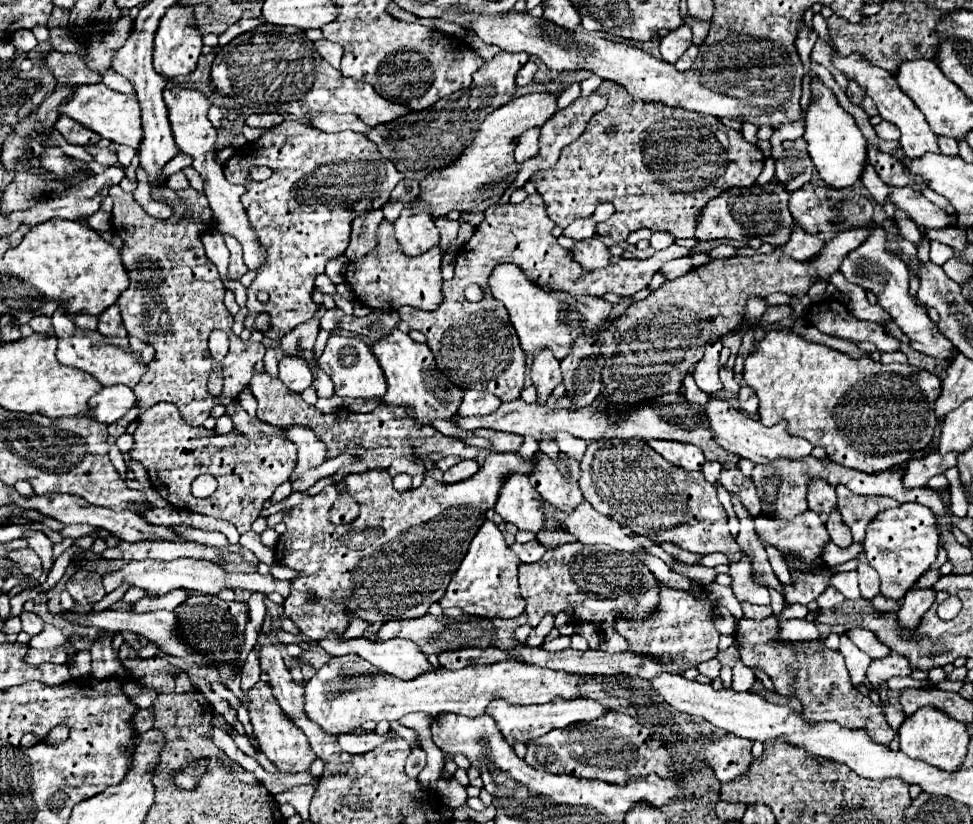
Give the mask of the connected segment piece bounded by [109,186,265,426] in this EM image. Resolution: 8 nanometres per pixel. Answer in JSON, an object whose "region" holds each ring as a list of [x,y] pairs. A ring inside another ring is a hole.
{"region":[[[119,186],[109,190],[113,198],[113,228],[125,242],[121,248],[123,264],[129,272],[131,286],[121,294],[117,306],[123,316],[123,324],[129,336],[151,344],[155,358],[149,362],[147,372],[133,388],[137,402],[135,406],[145,412],[159,402],[171,402],[179,408],[181,418],[191,426],[203,426],[215,404],[227,406],[239,392],[249,386],[253,366],[263,360],[265,346],[251,340],[241,340],[231,332],[233,316],[223,306],[225,286],[219,280],[215,264],[205,256],[201,236],[209,228],[209,202],[203,192],[187,190],[153,190],[153,198],[169,204],[175,214],[169,220],[149,216],[135,200],[133,194],[123,192]],[[213,330],[223,330],[229,336],[231,350],[223,362],[225,388],[219,398],[207,392],[207,376],[211,372],[211,354],[207,338]]]}

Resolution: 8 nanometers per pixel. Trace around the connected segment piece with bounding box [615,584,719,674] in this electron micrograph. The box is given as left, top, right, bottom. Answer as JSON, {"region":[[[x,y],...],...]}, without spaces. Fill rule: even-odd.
{"region":[[[659,584],[661,604],[649,620],[617,620],[615,630],[627,640],[629,650],[637,656],[649,656],[663,662],[663,670],[671,674],[683,674],[705,660],[717,656],[719,634],[713,626],[713,606],[707,598],[689,596],[689,592],[673,592]]]}

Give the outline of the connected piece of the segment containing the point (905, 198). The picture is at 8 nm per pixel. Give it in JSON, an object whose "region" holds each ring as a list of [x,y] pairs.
{"region":[[[891,188],[889,200],[895,206],[909,212],[917,226],[935,228],[935,230],[941,230],[947,226],[957,226],[957,218],[955,218],[957,214],[947,214],[945,210],[931,204],[923,194],[909,192],[909,188]]]}

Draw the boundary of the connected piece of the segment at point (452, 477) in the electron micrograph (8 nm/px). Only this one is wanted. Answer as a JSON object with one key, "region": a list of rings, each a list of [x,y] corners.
{"region":[[[461,460],[459,464],[455,464],[453,468],[449,468],[443,476],[443,482],[445,484],[455,484],[455,482],[461,482],[461,480],[467,480],[471,478],[473,474],[477,474],[479,470],[479,464],[475,460]]]}

